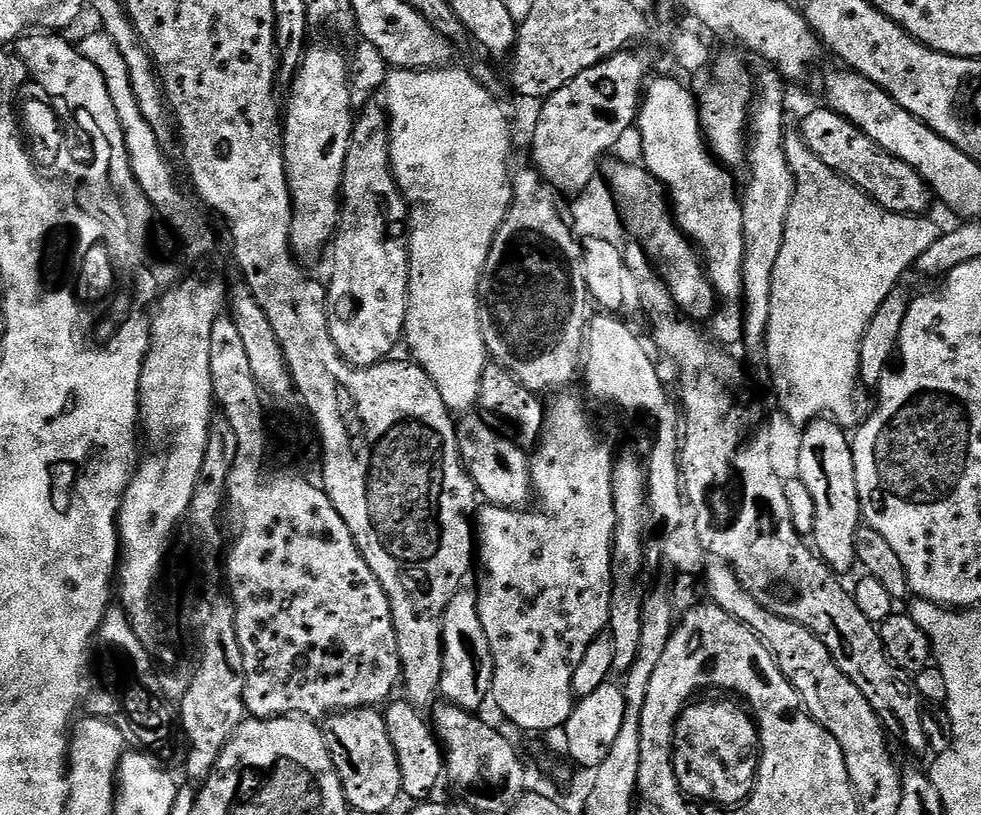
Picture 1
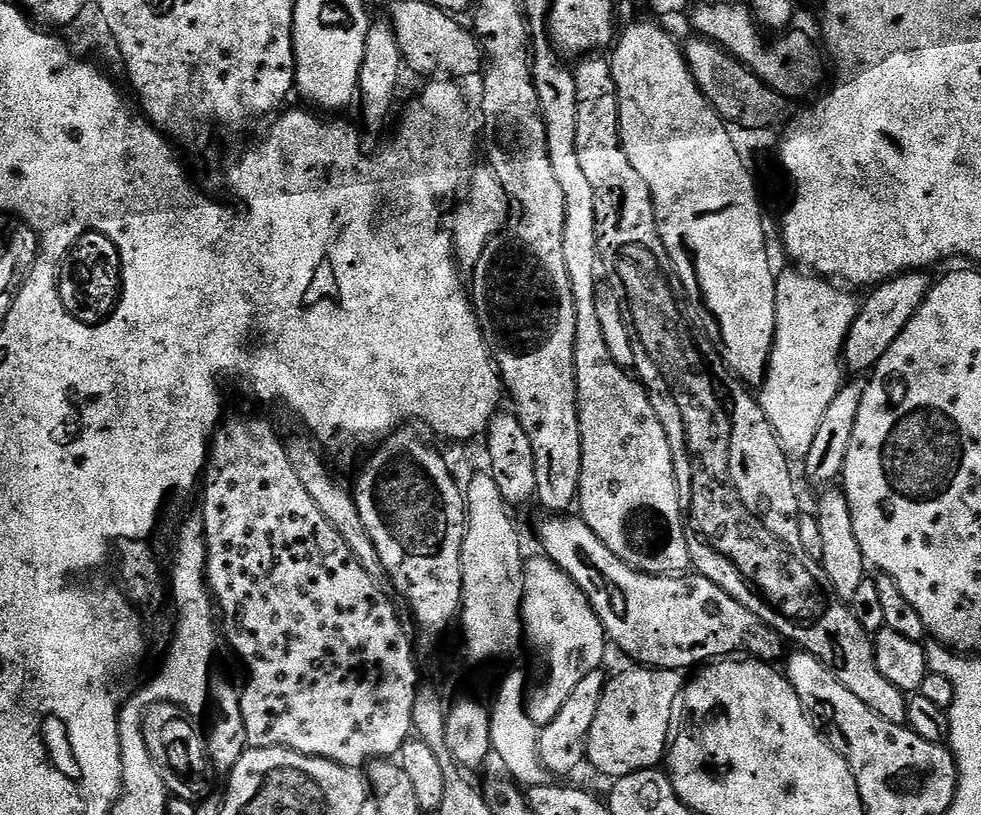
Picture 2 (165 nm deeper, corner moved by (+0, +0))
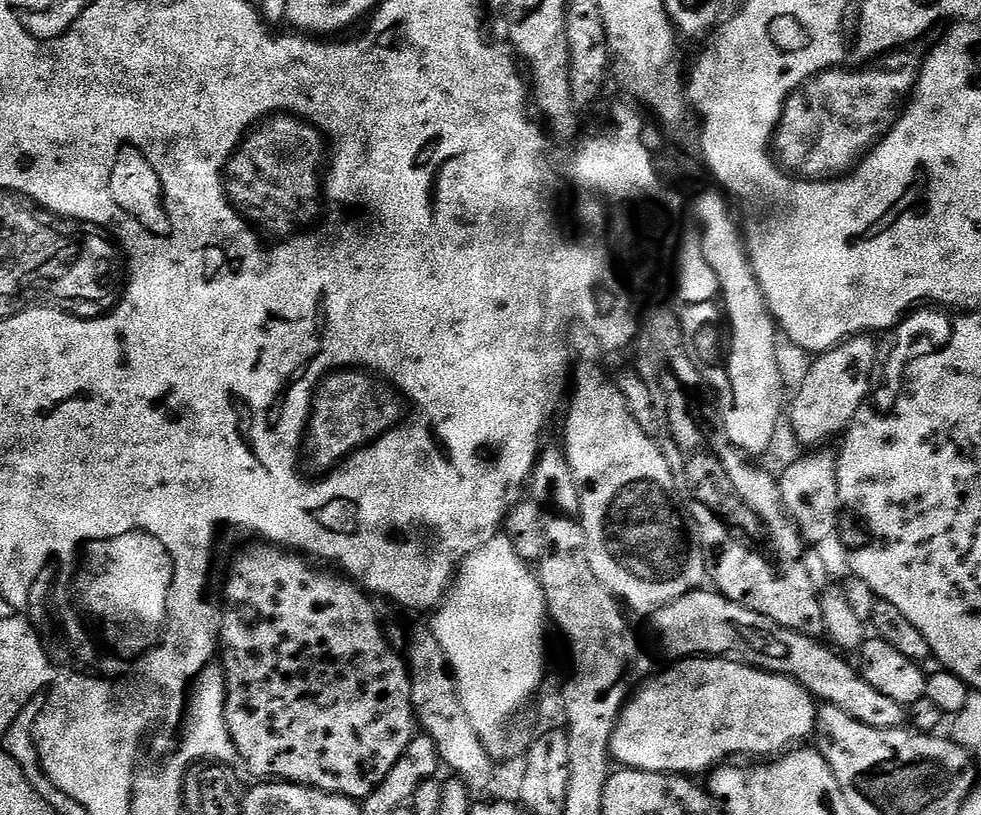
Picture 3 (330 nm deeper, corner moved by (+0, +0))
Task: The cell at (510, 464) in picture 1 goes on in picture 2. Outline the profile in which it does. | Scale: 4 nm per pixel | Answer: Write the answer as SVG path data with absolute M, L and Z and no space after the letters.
M556 514L551 518L544 518L537 530L536 536L544 547L543 555L554 561L568 577L577 584L588 596L592 608L602 622L607 639L612 640L629 656L629 661L646 668L670 668L685 670L692 663L704 666L721 658L745 653L751 654L755 659L765 662L776 662L780 655L785 655L784 637L772 631L767 624L763 624L746 606L742 606L734 598L726 594L714 582L699 574L681 574L679 576L651 576L645 572L635 572L622 558L618 558L590 530L590 526L579 515Z

